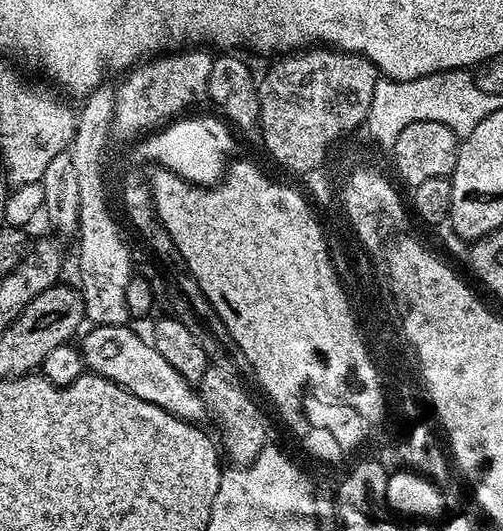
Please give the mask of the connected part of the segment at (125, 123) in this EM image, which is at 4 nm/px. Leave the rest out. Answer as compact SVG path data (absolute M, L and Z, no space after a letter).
M190 47L185 51L170 51L165 55L155 56L153 59L143 60L134 66L121 78L122 82L117 82L114 90L116 107L114 108L114 122L112 129L115 134L129 139L138 139L167 123L181 118L198 100L205 98L208 87L208 75L212 70L214 57L205 53L205 48Z

